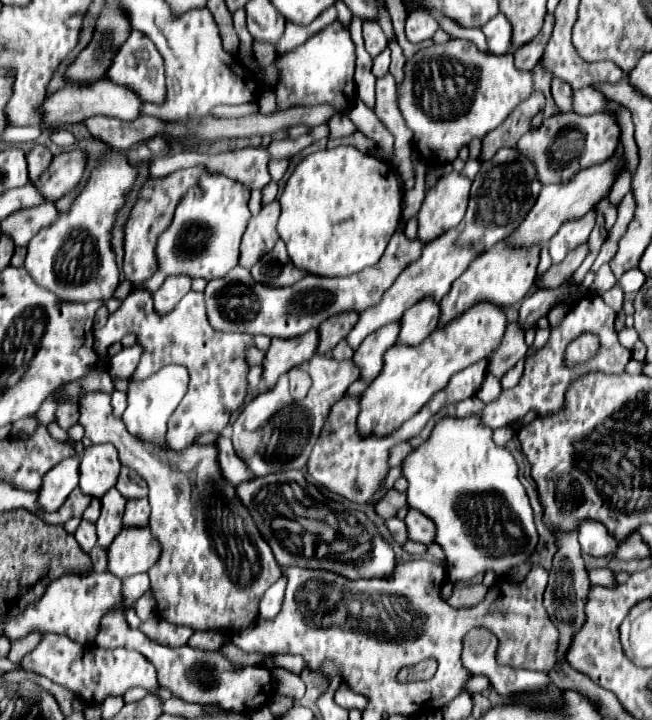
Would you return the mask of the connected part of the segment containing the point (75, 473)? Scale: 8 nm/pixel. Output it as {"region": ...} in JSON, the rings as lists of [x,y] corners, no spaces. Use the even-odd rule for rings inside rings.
{"region":[[[69,457],[57,463],[45,477],[39,489],[39,503],[45,511],[57,511],[79,481],[79,457]]]}

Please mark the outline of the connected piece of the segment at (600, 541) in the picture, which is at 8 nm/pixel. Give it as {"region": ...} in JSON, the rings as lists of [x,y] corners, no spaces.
{"region":[[[587,521],[581,523],[579,527],[579,545],[581,551],[591,555],[591,557],[613,557],[617,551],[617,541],[615,537],[611,537],[611,533],[595,521]]]}

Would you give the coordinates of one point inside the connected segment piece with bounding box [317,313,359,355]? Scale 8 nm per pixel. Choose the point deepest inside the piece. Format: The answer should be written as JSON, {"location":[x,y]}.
{"location":[330,333]}

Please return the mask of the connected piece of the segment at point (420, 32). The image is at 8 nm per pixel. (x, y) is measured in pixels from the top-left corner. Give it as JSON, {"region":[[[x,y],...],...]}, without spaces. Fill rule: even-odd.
{"region":[[[417,9],[415,13],[411,13],[405,23],[405,33],[411,43],[421,43],[431,39],[437,29],[439,29],[437,21],[423,9]]]}

